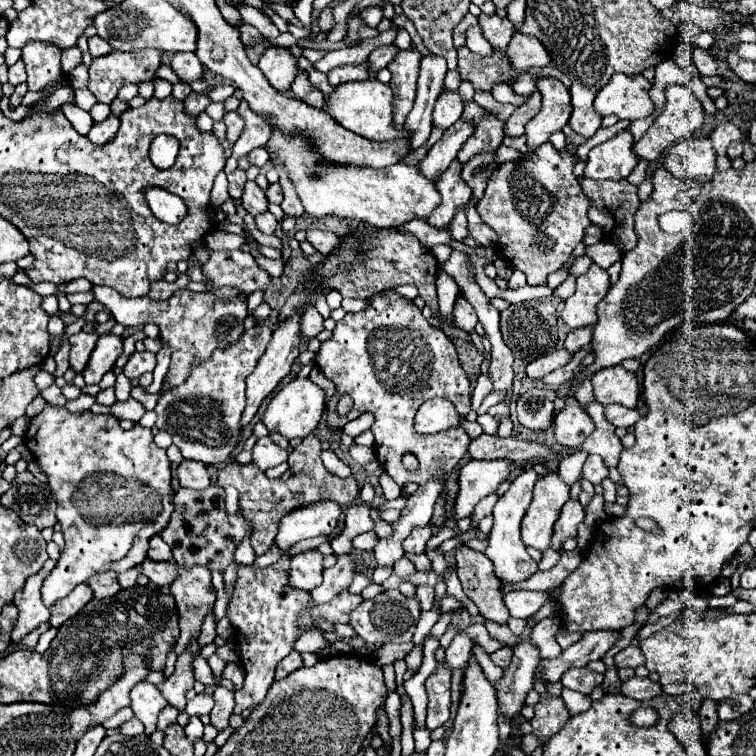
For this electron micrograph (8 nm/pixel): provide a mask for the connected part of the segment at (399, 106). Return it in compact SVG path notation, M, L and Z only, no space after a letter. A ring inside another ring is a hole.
M417 49L399 51L395 61L387 65L391 71L391 89L393 89L393 125L395 129L403 129L407 113L413 109L415 99L415 83L419 75L421 53Z

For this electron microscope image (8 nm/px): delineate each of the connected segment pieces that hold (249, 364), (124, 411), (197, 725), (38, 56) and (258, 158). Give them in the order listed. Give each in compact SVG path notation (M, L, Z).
M255 325L245 331L235 345L217 349L211 359L195 359L187 381L179 387L161 391L155 405L157 429L167 431L185 459L201 461L205 465L225 463L231 451L241 441L241 415L245 409L245 379L253 373L259 357L271 339L273 329Z
M129 399L129 401L125 401L125 403L117 403L115 407L101 407L101 405L93 405L91 409L97 409L97 413L111 413L111 415L115 415L117 419L129 419L129 421L133 421L133 423L139 423L139 419L145 415L145 407L139 403L139 401L135 401L135 399Z
M197 715L190 717L188 724L184 728L185 734L192 744L203 735L204 731L204 725L198 717Z
M31 41L23 47L23 57L27 57L27 85L29 91L41 91L55 85L61 77L61 51L53 45L43 45Z
M255 149L255 151L251 151L251 153L247 155L247 161L249 161L251 165L255 165L255 167L263 167L263 165L269 161L269 153L267 153L265 149Z

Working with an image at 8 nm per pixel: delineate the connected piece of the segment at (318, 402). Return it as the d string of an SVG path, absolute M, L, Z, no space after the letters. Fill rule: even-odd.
M293 379L287 383L281 391L277 391L263 415L263 423L267 425L269 431L277 431L287 439L293 437L307 437L309 433L315 431L317 423L321 421L323 409L325 409L325 393L321 387L317 387L311 379Z

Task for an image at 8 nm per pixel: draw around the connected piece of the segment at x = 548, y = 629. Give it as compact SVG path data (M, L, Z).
M547 617L547 619L539 621L537 629L533 629L533 633L531 633L533 635L531 641L535 645L539 645L543 659L553 659L561 653L561 647L555 643L555 633L559 629L555 625L559 625L559 621L555 617Z

